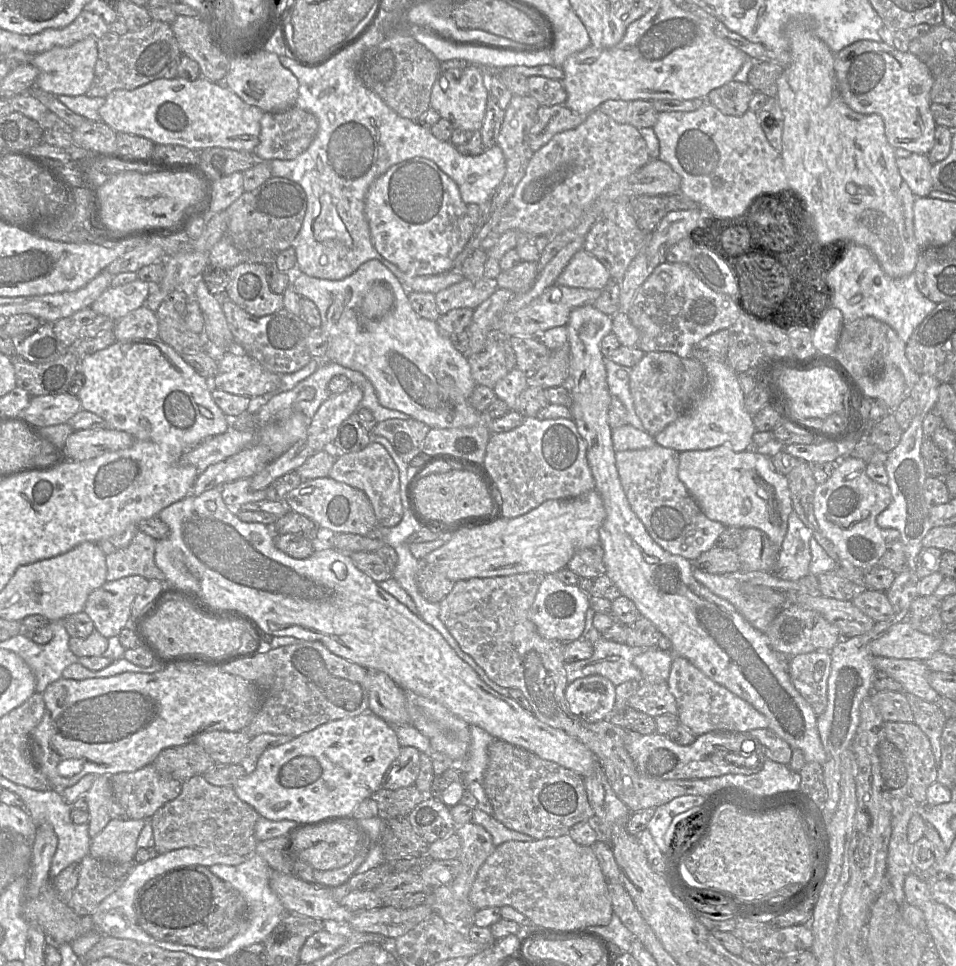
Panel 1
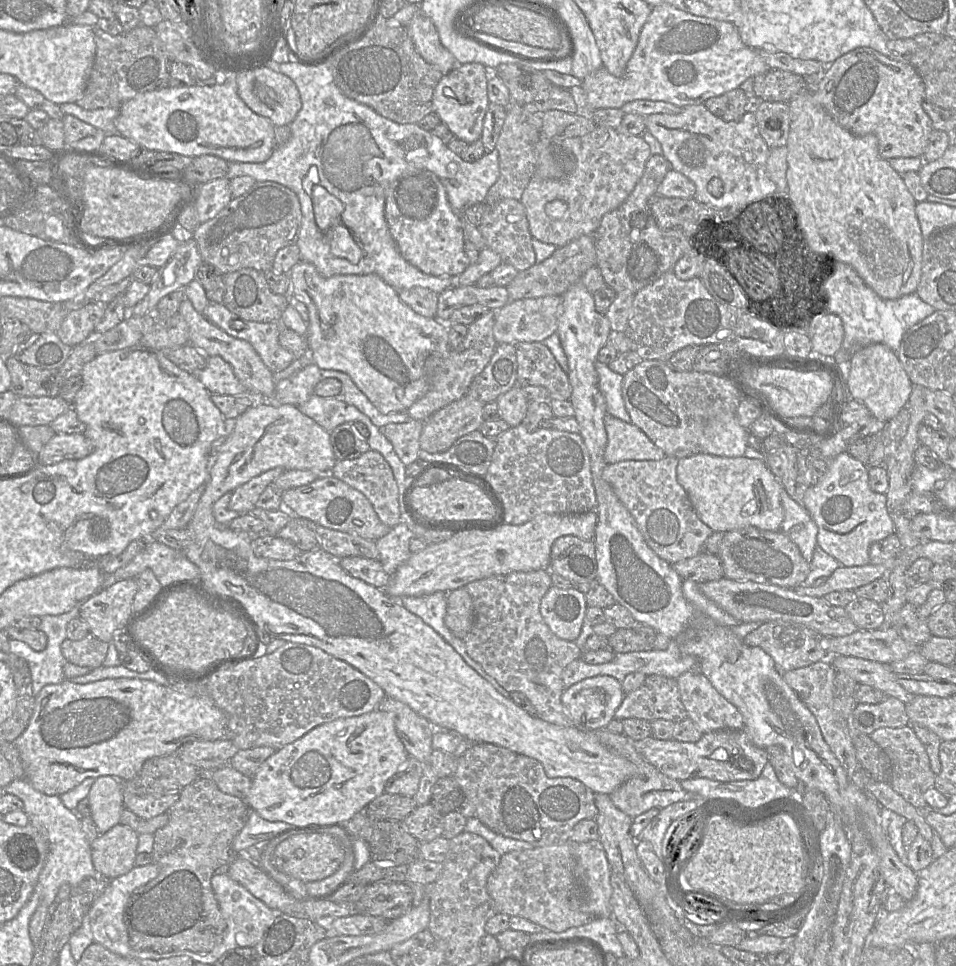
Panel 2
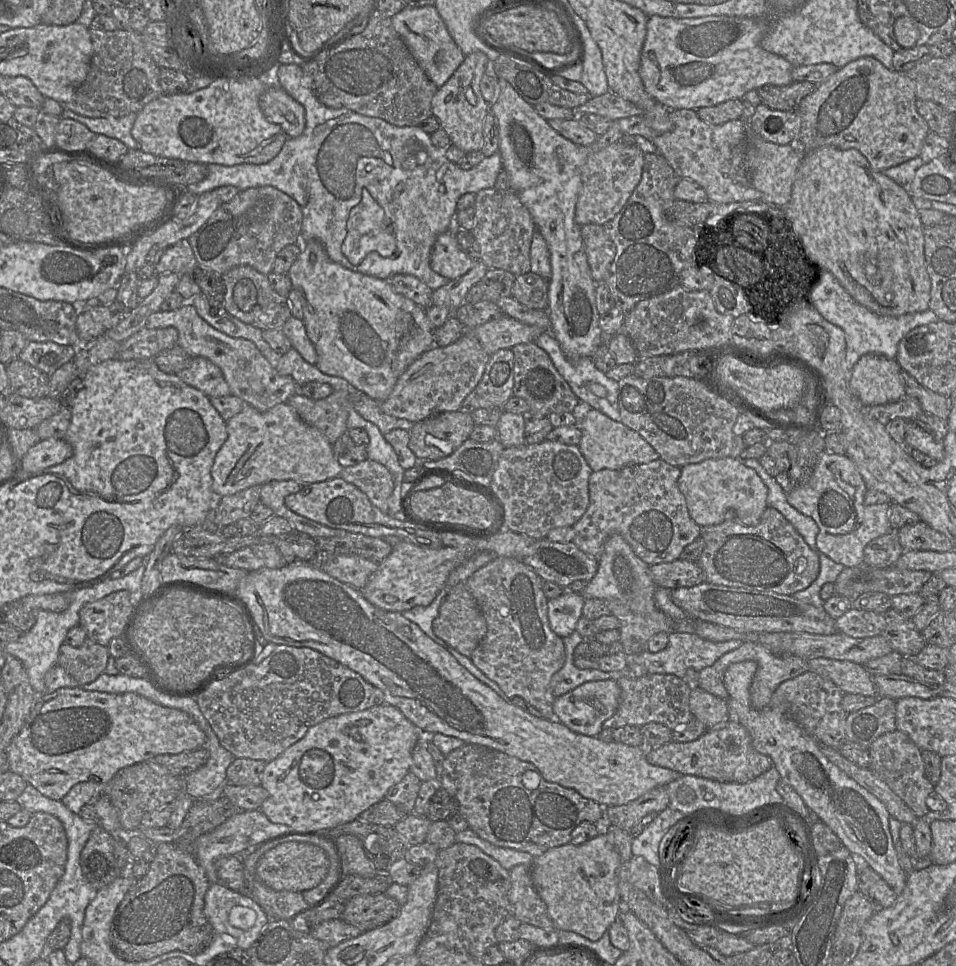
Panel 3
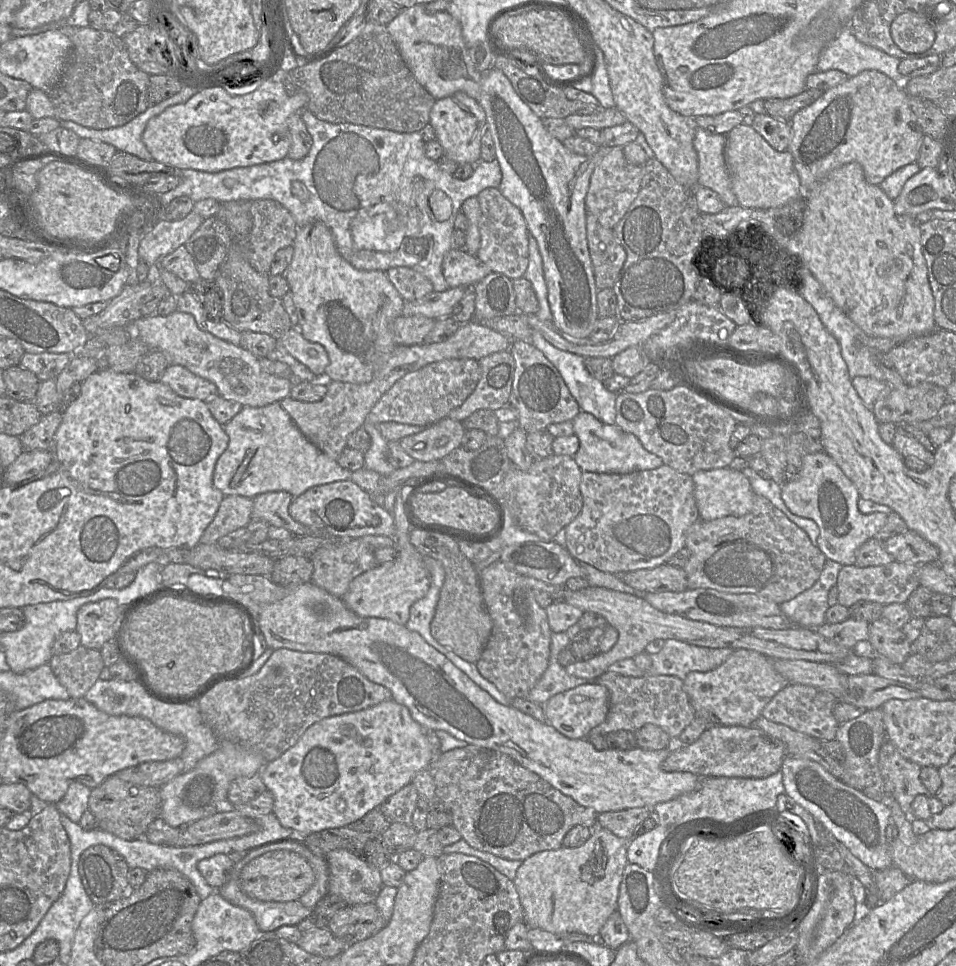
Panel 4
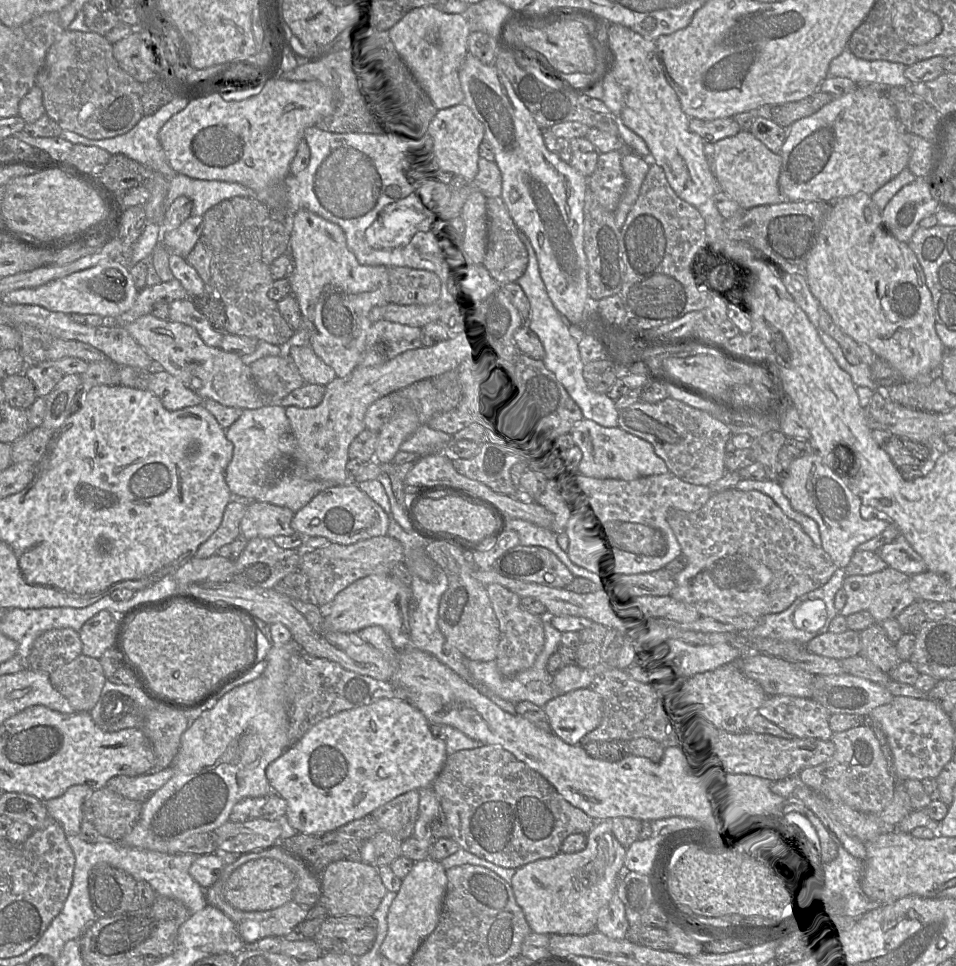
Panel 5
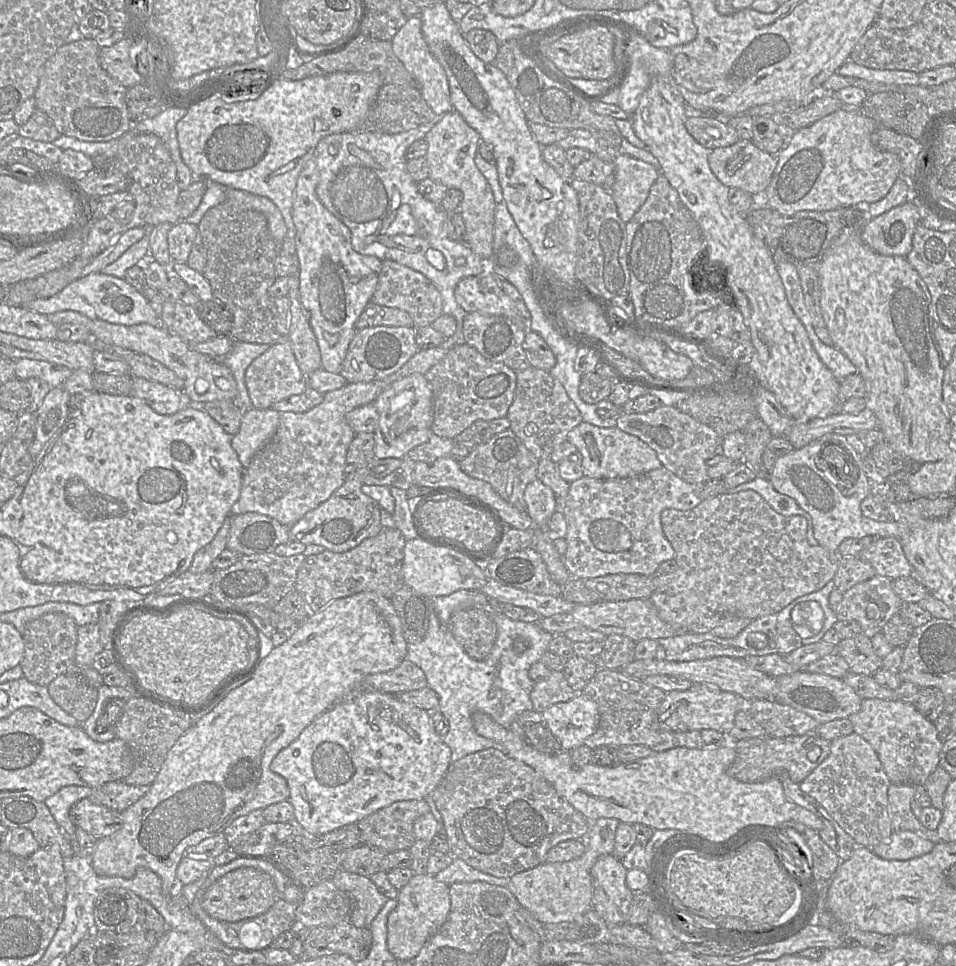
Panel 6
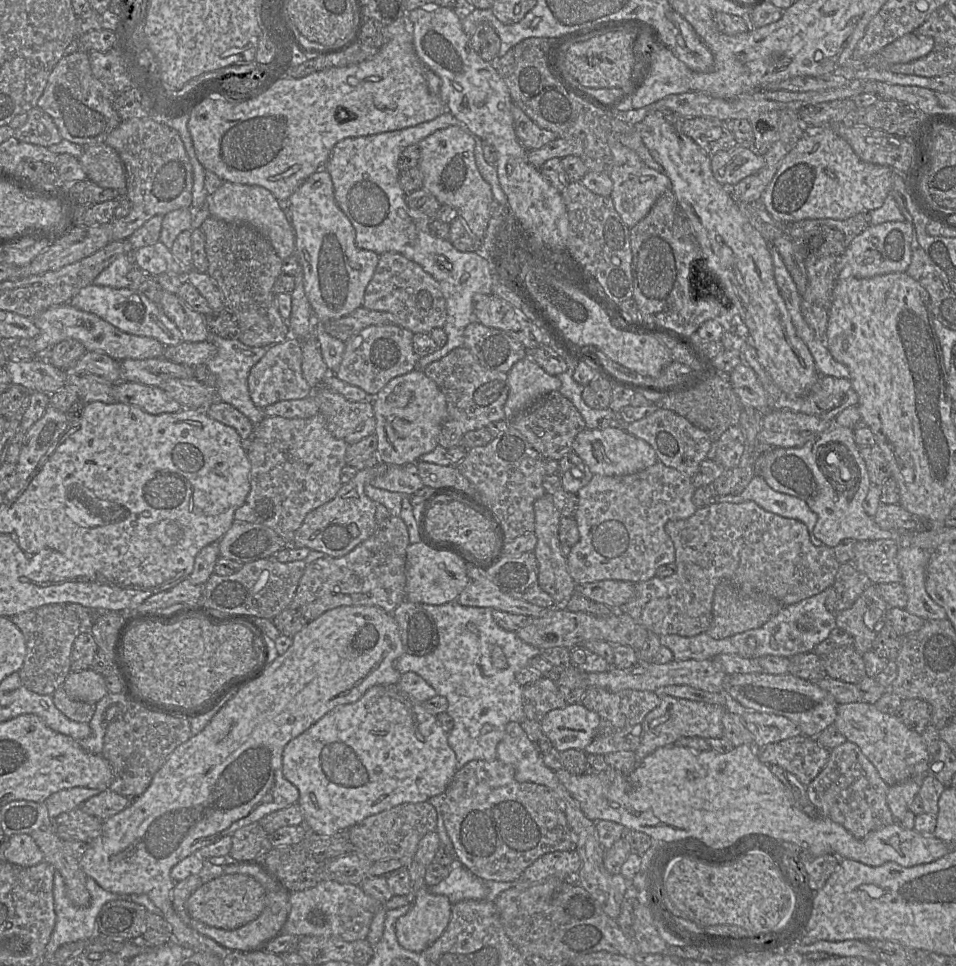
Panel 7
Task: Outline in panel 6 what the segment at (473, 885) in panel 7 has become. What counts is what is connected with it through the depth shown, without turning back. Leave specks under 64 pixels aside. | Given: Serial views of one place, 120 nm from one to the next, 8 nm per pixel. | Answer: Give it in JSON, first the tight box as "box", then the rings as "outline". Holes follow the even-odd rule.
{"box":[435,858,511,886],"outline":[[[454,858],[453,862],[447,868],[440,871],[435,878],[449,886],[454,883],[475,881],[497,886],[507,886],[511,879],[510,877],[496,877],[476,870],[459,858]]]}

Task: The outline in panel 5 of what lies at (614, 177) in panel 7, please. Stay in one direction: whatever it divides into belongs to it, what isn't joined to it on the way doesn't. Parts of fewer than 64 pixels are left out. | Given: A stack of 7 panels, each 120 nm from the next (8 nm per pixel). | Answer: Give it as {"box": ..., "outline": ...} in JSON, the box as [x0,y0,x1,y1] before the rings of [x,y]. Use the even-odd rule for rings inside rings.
{"box":[614,151,650,227],"outline":[[[633,151],[623,153],[621,165],[627,184],[625,192],[614,212],[615,222],[619,227],[622,227],[629,211],[637,200],[641,185],[650,168],[648,161]]]}

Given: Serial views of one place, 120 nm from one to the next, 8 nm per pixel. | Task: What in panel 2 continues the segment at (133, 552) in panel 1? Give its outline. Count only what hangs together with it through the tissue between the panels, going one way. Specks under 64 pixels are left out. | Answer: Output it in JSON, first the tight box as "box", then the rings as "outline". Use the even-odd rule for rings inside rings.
{"box":[113,539,201,585],"outline":[[[148,539],[145,549],[113,575],[117,582],[136,579],[147,569],[152,570],[161,585],[184,578],[201,580],[199,568],[181,551],[153,539]]]}

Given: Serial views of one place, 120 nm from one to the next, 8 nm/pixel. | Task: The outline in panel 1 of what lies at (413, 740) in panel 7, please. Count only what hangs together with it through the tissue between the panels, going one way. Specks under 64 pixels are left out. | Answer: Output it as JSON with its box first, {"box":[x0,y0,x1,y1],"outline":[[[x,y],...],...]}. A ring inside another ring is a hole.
{"box":[233,711,400,824],"outline":[[[366,711],[327,722],[290,742],[266,750],[258,759],[255,771],[238,780],[233,789],[243,802],[271,821],[292,820],[300,824],[327,818],[347,819],[363,800],[381,789],[382,779],[400,749],[394,727]]]}

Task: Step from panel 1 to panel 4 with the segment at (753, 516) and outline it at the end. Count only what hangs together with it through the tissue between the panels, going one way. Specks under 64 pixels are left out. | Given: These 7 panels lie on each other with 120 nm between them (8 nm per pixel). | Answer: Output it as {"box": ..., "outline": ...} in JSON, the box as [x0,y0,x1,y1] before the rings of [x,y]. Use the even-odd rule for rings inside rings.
{"box":[692,467,755,521],"outline":[[[729,467],[701,470],[693,474],[692,479],[700,519],[711,521],[729,515],[744,516],[751,511],[755,494],[742,471]]]}

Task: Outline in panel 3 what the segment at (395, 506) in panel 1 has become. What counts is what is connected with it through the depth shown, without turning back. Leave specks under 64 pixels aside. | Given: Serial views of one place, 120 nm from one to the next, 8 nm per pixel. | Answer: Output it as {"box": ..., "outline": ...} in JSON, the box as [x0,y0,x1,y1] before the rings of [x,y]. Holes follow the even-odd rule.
{"box":[339,459,395,513],"outline":[[[366,459],[354,466],[344,467],[339,477],[363,491],[382,512],[389,513],[389,498],[395,482],[386,466]]]}

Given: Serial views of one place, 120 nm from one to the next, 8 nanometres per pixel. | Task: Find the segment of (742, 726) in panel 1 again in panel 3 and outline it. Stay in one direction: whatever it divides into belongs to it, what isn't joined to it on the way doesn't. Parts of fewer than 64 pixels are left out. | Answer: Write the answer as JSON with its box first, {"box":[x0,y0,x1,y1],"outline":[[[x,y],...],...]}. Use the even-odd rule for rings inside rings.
{"box":[689,687,731,730],"outline":[[[700,687],[691,689],[689,708],[693,717],[701,721],[707,730],[724,725],[731,720],[727,701],[706,692]]]}

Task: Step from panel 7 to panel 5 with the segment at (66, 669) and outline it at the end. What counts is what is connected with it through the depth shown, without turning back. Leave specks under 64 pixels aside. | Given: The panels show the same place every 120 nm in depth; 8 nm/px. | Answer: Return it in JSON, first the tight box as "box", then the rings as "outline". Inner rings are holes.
{"box":[27,628,82,674],"outline":[[[71,628],[49,630],[34,641],[27,658],[27,668],[50,674],[80,654],[82,642],[78,632]]]}

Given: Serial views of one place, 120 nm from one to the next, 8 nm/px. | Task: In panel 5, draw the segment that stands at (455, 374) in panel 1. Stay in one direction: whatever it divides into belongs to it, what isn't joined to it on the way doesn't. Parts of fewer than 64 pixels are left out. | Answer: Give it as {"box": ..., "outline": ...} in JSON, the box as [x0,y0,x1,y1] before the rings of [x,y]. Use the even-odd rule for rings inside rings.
{"box":[286,209,390,377],"outline":[[[300,209],[291,216],[291,237],[290,237],[291,266],[286,276],[291,286],[291,293],[297,300],[303,318],[306,330],[308,331],[308,344],[327,365],[336,373],[337,377],[349,375],[361,362],[366,347],[366,338],[372,322],[369,320],[369,312],[375,306],[381,306],[389,303],[390,285],[388,268],[385,266],[365,266],[361,265],[355,255],[348,249],[344,231],[335,223],[332,223],[317,214],[307,210]]]}

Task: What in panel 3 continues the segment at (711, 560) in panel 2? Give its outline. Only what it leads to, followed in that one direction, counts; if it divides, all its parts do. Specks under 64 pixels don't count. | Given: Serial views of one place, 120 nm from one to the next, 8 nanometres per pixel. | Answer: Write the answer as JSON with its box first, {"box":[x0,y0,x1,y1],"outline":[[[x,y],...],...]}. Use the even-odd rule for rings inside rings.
{"box":[650,560,704,589],"outline":[[[675,560],[650,566],[650,575],[657,587],[676,589],[692,587],[704,582],[704,573],[698,562]]]}

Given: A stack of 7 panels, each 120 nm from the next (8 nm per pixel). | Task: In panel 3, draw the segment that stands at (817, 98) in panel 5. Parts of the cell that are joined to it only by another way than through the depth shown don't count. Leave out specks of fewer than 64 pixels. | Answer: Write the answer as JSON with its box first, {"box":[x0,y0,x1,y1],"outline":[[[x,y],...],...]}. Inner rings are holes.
{"box":[757,81,819,111],"outline":[[[794,81],[787,86],[764,85],[757,89],[762,104],[774,110],[796,111],[802,99],[813,93],[819,84]]]}

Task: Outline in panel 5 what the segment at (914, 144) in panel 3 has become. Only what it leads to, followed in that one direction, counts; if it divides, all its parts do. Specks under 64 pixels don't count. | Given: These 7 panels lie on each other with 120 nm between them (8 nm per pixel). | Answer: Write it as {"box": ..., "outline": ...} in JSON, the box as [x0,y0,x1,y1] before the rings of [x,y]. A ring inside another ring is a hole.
{"box":[779,84,911,202],"outline":[[[870,84],[859,85],[854,91],[834,98],[830,103],[823,106],[816,113],[795,121],[787,130],[787,138],[782,146],[780,155],[782,156],[782,167],[779,176],[779,188],[785,201],[823,201],[835,202],[848,196],[856,195],[859,192],[873,195],[881,187],[895,178],[902,170],[908,168],[908,162],[911,155],[909,145],[904,140],[906,131],[903,129],[896,110],[887,96],[884,94],[884,87],[893,87],[888,85]]]}

